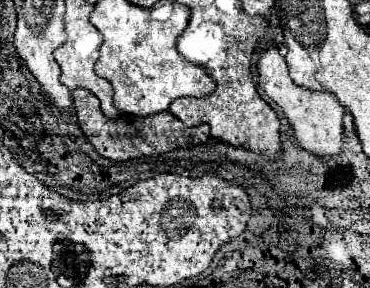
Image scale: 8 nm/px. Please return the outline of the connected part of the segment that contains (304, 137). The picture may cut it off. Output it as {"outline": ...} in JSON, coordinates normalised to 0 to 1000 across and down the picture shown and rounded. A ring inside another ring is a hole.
{"outline":[[[724,149],[724,163],[697,198],[697,295],[708,316],[762,372],[773,406],[789,427],[795,469],[811,497],[811,510],[854,531],[854,538],[908,538],[924,524],[924,399],[930,372],[919,365],[914,337],[897,316],[849,316],[832,302],[805,302],[789,267],[778,260],[778,233],[768,198],[757,191],[751,163],[741,149]]]}

